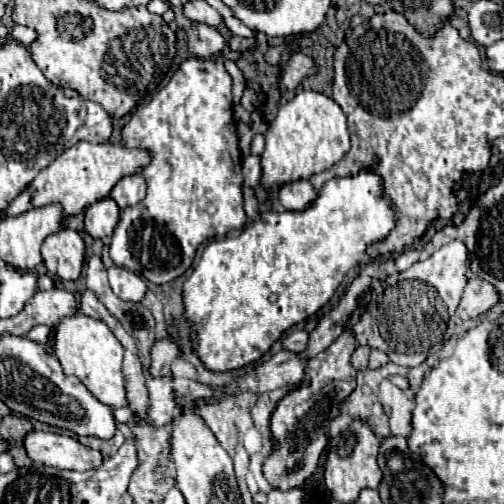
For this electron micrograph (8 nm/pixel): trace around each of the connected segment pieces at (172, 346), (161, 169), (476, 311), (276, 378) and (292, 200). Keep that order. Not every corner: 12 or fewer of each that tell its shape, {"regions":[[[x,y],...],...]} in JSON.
{"regions":[[[172,337],[156,341],[150,355],[150,377],[168,377],[178,357]],[[182,61],[122,145],[148,183],[110,257],[168,283],[246,223],[232,79]],[[470,279],[456,313],[472,319],[500,301],[484,279]],[[284,349],[238,379],[242,391],[298,385],[306,363]],[[310,181],[282,185],[284,209],[306,209],[318,191]]]}

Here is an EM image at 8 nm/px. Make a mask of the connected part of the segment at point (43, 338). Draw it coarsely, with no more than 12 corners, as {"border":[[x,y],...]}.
{"border":[[36,325],[26,337],[44,343],[48,341],[52,327]]}

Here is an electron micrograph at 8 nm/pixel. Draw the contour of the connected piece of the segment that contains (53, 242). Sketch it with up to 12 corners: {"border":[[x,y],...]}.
{"border":[[60,229],[42,243],[48,273],[78,279],[84,241]]}

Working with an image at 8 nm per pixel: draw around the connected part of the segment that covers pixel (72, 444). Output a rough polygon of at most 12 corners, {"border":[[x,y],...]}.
{"border":[[28,431],[34,463],[88,471],[100,451],[60,433]]}

